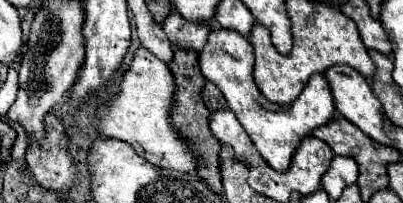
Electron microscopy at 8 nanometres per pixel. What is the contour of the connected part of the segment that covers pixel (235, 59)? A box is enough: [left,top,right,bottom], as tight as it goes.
[199,30,335,170]

